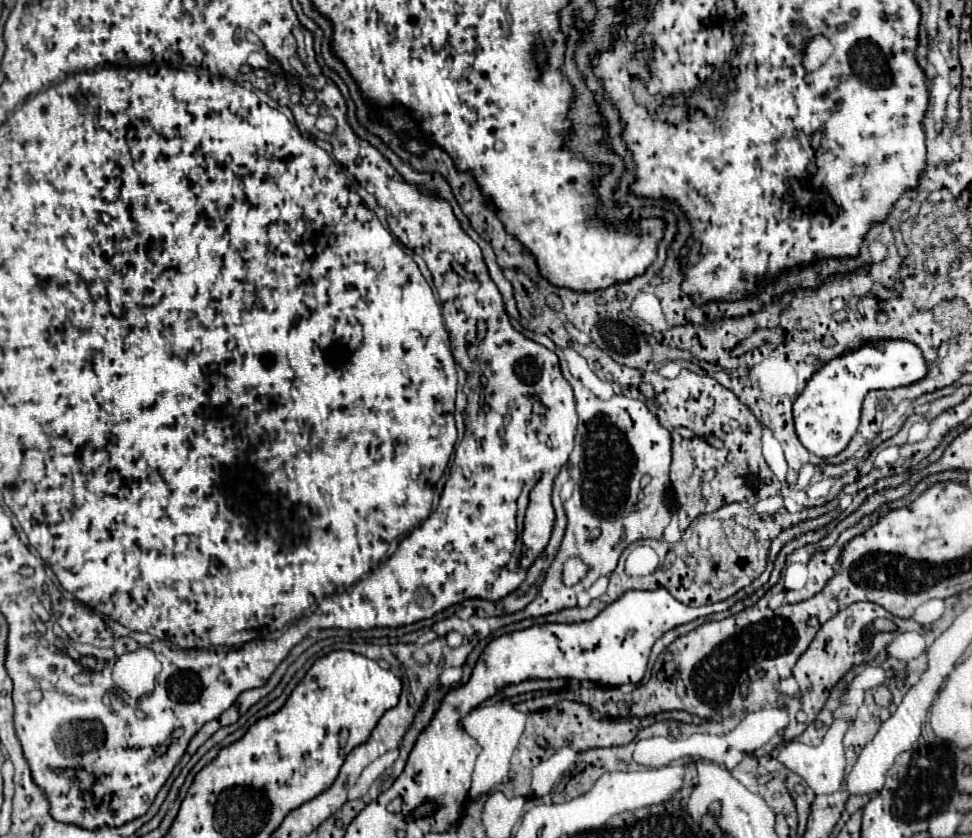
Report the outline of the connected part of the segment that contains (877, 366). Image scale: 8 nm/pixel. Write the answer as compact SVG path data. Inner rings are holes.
M883 340L847 352L813 374L793 404L795 430L801 444L821 458L831 458L847 448L860 423L861 404L869 390L909 386L927 376L929 368L921 350L907 340Z

